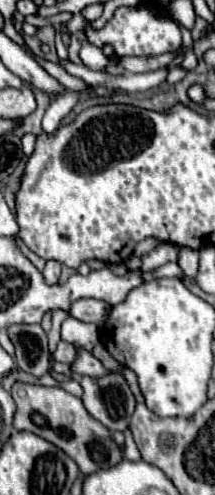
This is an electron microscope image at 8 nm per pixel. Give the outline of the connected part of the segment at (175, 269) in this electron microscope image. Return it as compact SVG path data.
M168 263L154 269L152 273L144 273L144 279L150 281L150 279L160 279L160 277L178 277L178 273L182 273L182 269L176 263Z

